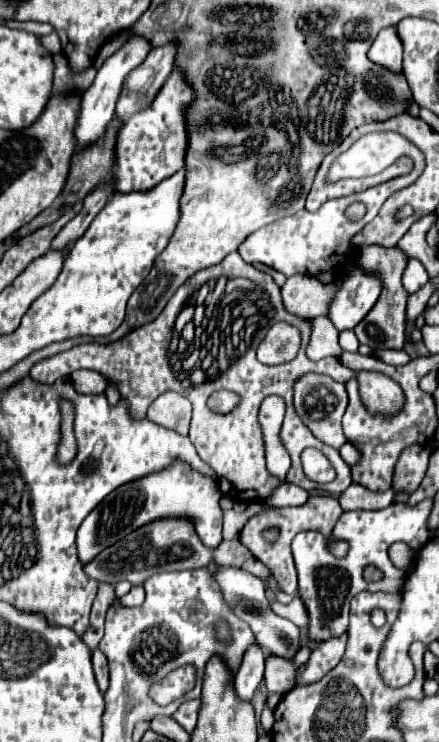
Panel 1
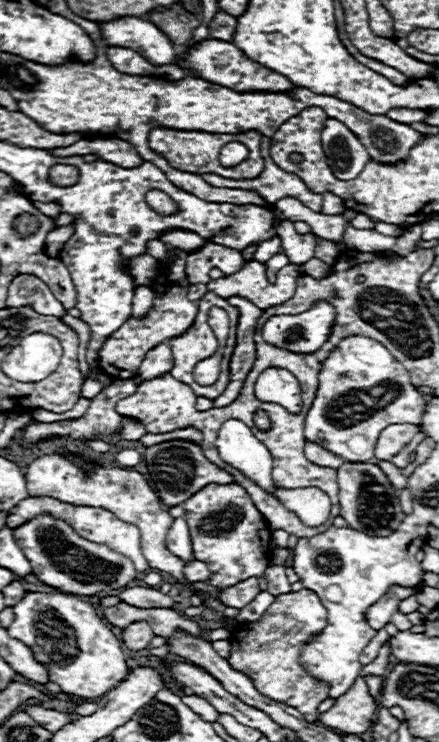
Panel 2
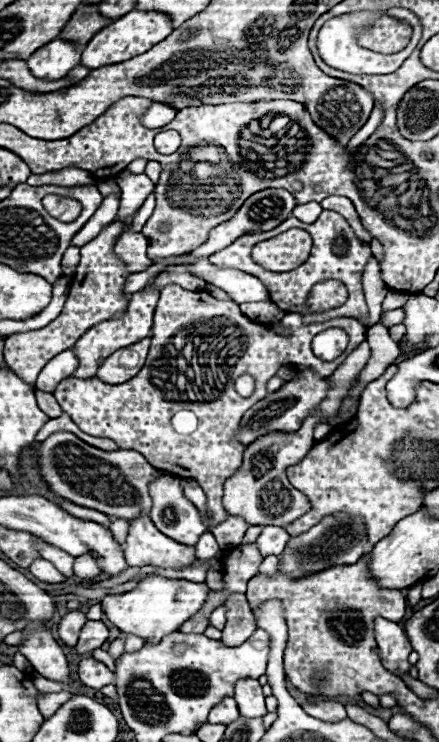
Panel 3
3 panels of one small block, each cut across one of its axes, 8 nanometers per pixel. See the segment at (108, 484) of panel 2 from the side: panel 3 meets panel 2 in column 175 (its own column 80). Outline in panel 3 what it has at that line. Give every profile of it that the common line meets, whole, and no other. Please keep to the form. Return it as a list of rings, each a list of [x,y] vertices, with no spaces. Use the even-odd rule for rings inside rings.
[[[84,554],[84,556],[78,556],[74,560],[74,574],[80,576],[80,578],[94,578],[100,574],[100,568],[98,568],[98,560],[94,560],[94,556]]]

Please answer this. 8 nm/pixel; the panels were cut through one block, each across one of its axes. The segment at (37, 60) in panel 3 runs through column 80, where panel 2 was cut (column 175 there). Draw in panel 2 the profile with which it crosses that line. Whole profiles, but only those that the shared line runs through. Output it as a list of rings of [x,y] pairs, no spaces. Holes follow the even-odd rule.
[[[124,16],[108,22],[98,22],[98,26],[106,44],[134,48],[138,54],[146,56],[146,60],[156,66],[174,64],[174,46],[152,22]]]

